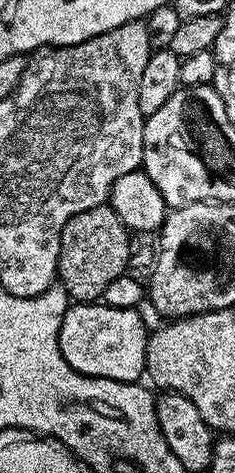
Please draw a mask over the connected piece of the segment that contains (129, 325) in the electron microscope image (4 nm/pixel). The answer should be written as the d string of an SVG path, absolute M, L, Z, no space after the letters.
M74 302L67 305L64 320L59 322L60 354L82 376L134 384L146 374L146 322L135 308L112 308L105 302Z

